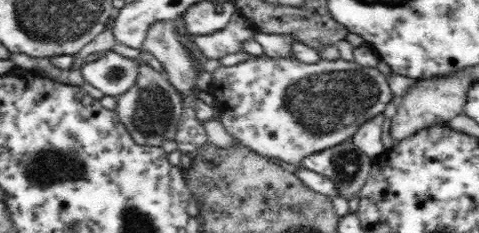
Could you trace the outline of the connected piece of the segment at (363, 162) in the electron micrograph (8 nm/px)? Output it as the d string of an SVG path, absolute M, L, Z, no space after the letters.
M347 140L310 154L301 160L299 166L330 178L337 183L340 195L350 199L363 188L372 164L371 158L357 148L352 140Z

